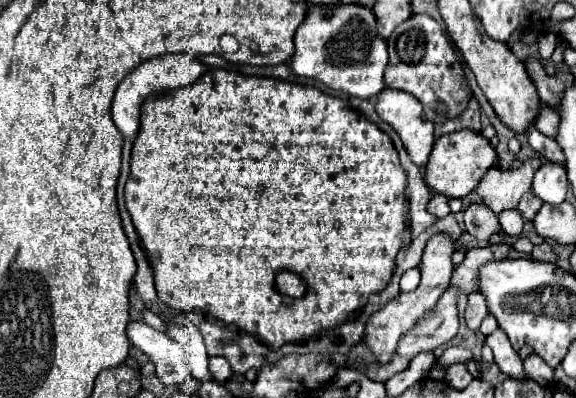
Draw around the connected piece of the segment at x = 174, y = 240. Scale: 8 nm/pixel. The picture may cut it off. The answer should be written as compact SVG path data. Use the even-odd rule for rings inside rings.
M208 68L194 84L174 90L160 90L144 100L140 130L132 146L124 200L142 240L146 258L154 270L158 298L179 312L204 310L224 324L236 324L238 328L252 332L252 336L272 350L278 350L288 342L306 340L320 330L342 324L352 312L366 306L370 294L382 292L392 278L408 214L406 172L398 160L398 152L394 150L390 136L370 122L360 110L354 110L346 104L346 100L328 96L312 86L292 84L280 78L244 76L226 68ZM282 270L294 272L304 280L306 292L302 298L288 298L278 292L274 278Z

